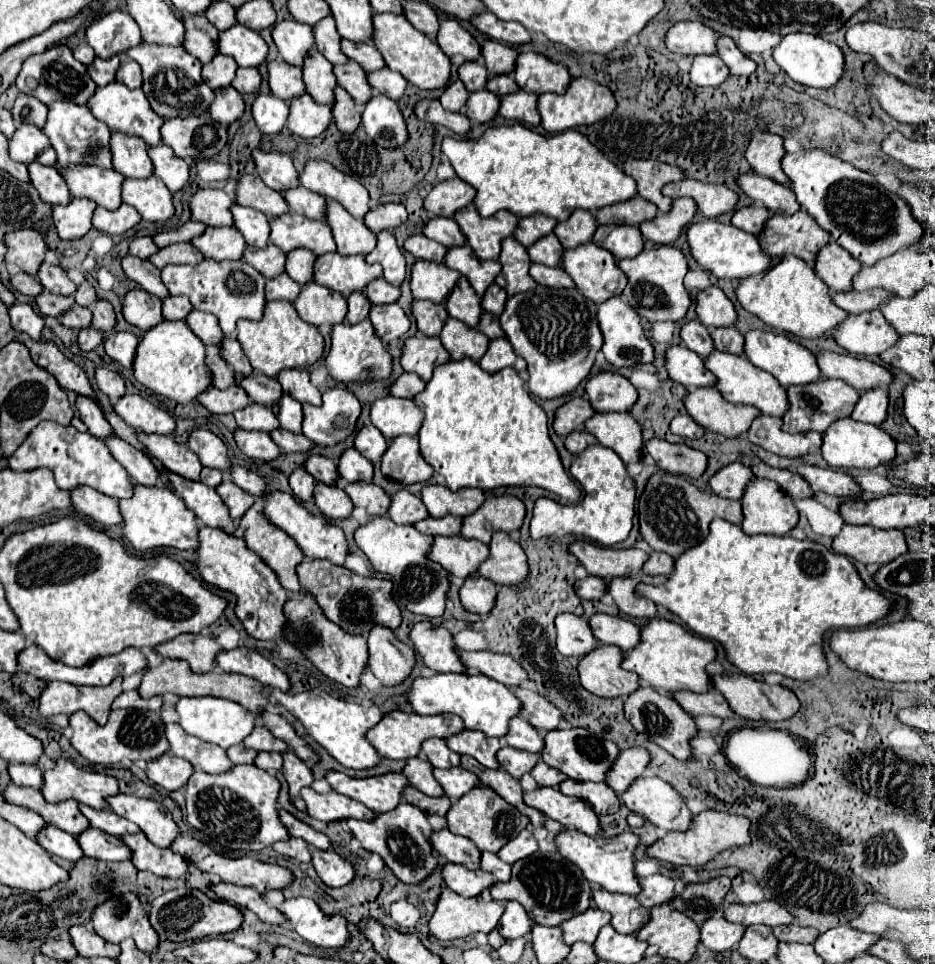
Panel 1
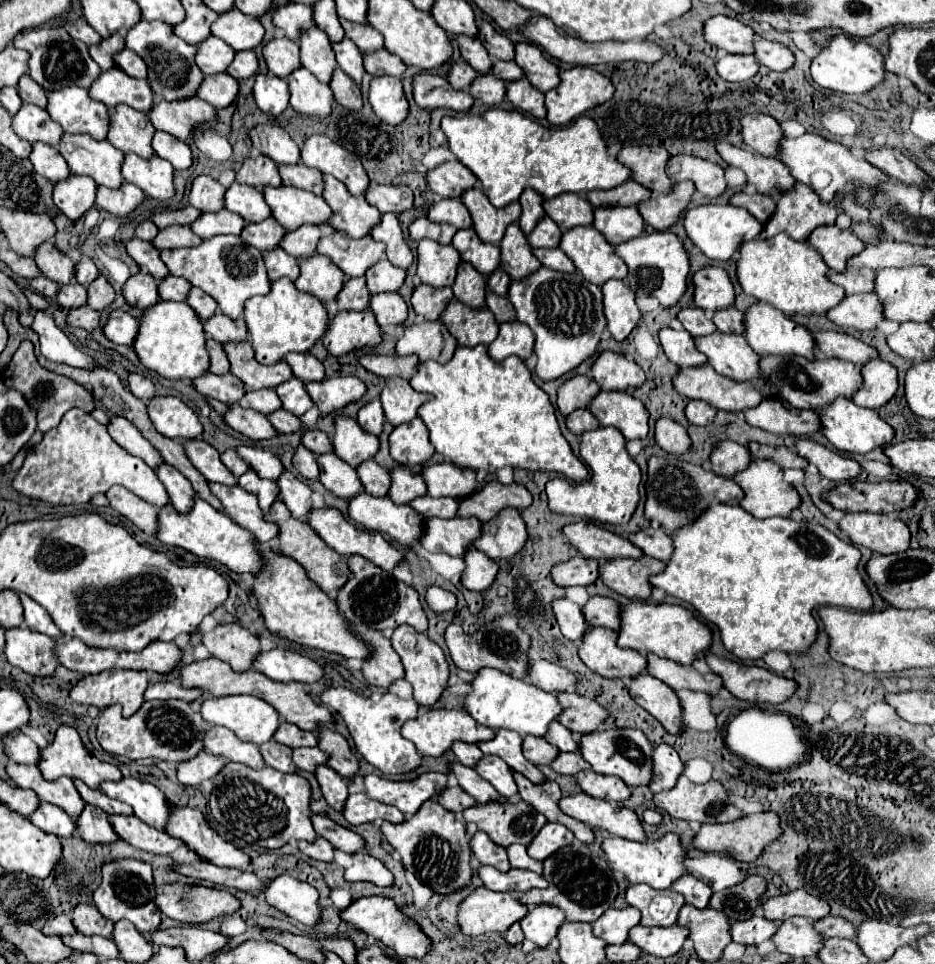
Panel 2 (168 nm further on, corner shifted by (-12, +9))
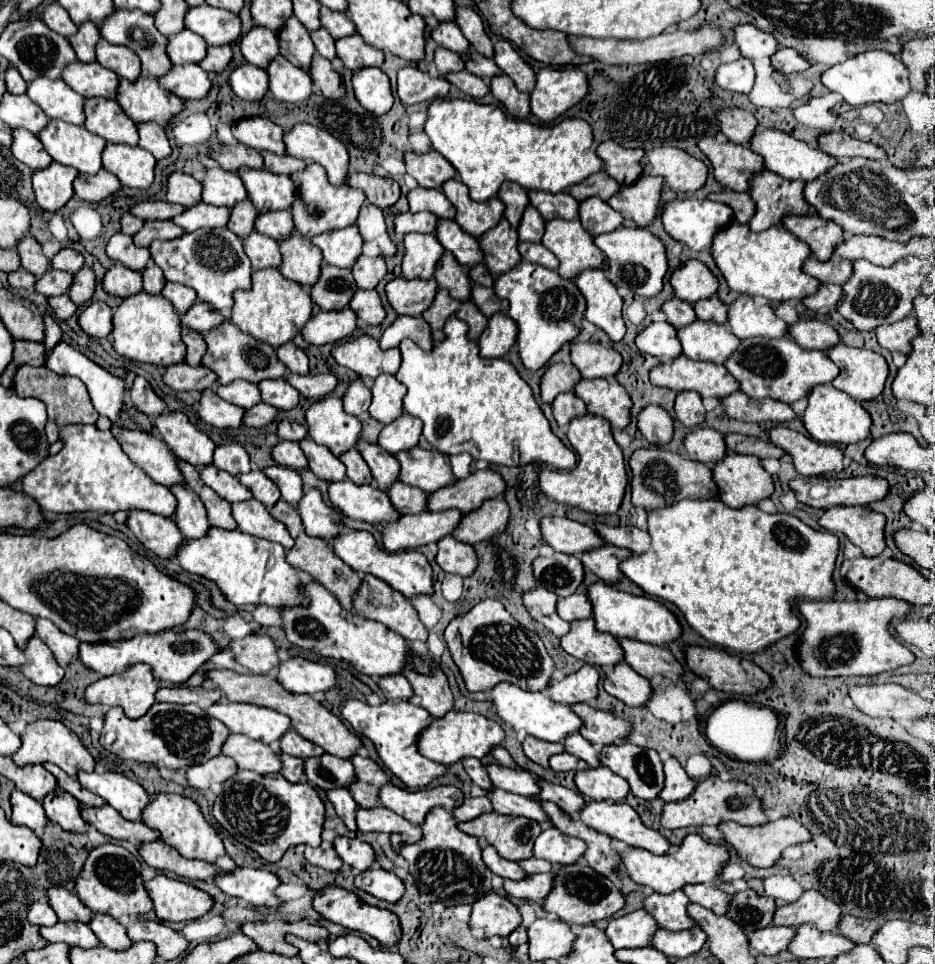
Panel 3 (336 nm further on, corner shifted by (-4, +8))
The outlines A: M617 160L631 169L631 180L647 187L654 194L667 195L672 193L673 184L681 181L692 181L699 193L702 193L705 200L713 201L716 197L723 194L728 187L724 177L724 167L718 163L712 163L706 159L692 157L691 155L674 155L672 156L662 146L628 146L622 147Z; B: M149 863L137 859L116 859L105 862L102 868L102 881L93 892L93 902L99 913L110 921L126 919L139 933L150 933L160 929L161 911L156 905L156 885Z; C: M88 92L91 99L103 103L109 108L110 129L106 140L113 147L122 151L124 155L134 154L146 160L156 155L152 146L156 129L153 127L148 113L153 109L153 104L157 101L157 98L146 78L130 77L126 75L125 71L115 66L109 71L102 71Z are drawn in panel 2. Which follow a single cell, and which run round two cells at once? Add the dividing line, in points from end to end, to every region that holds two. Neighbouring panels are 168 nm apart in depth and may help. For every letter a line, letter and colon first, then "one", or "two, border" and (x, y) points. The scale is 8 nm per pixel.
A: two, border (672, 156), (665, 163), (665, 172), (673, 183)
B: one
C: two, border (109, 108), (123, 103), (147, 114)

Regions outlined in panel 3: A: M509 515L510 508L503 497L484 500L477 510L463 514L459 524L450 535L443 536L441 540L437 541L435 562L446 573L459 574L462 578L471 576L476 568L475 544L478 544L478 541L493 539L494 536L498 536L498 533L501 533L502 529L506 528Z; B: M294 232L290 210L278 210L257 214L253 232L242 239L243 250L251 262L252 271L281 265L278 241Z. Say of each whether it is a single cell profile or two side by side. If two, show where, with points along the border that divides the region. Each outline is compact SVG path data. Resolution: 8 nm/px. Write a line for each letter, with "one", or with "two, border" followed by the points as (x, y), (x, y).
A: two, border (449, 535), (454, 539), (473, 546)
B: two, border (253, 229), (265, 233), (277, 241)

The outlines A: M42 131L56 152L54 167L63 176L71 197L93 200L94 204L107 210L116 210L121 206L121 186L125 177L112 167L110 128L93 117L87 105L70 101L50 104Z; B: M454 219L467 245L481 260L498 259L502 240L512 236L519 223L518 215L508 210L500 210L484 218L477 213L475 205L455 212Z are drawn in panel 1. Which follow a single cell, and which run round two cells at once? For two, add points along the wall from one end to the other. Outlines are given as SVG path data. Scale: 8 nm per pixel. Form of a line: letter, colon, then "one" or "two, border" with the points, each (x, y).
A: two, border (57, 163), (62, 166), (81, 163), (111, 167)
B: one

